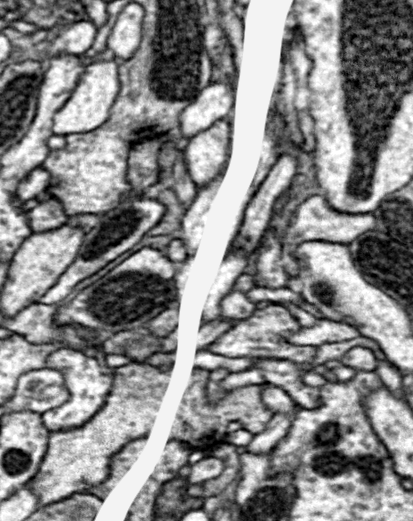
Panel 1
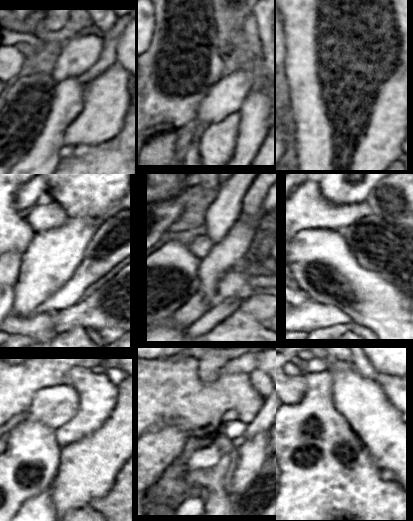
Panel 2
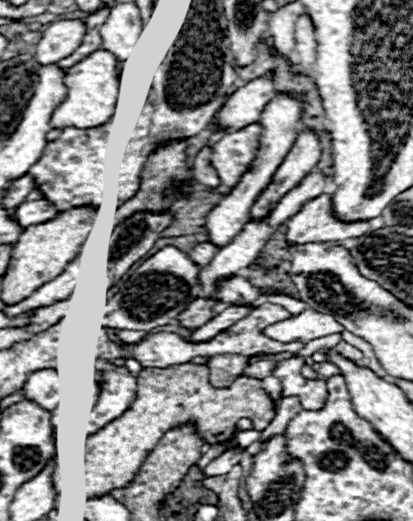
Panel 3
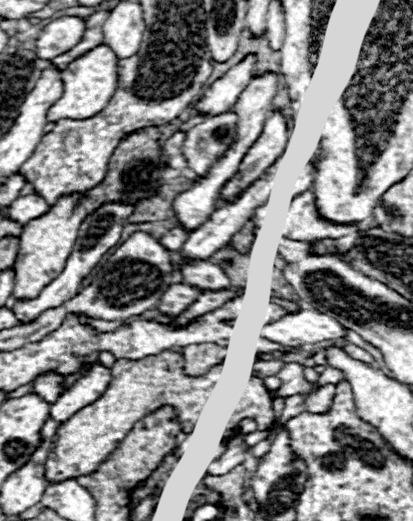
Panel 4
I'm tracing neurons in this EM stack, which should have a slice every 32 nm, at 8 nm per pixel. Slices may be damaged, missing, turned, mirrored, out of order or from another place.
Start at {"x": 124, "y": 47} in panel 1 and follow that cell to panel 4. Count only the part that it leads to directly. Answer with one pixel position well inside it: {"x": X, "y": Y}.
{"x": 123, "y": 34}

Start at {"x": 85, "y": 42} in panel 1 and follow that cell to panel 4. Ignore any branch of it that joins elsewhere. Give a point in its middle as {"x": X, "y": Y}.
{"x": 63, "y": 34}

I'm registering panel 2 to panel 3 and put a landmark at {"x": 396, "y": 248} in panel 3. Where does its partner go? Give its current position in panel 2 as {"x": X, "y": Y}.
{"x": 390, "y": 235}

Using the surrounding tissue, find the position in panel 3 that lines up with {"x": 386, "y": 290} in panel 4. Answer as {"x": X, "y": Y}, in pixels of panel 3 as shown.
{"x": 379, "y": 287}

